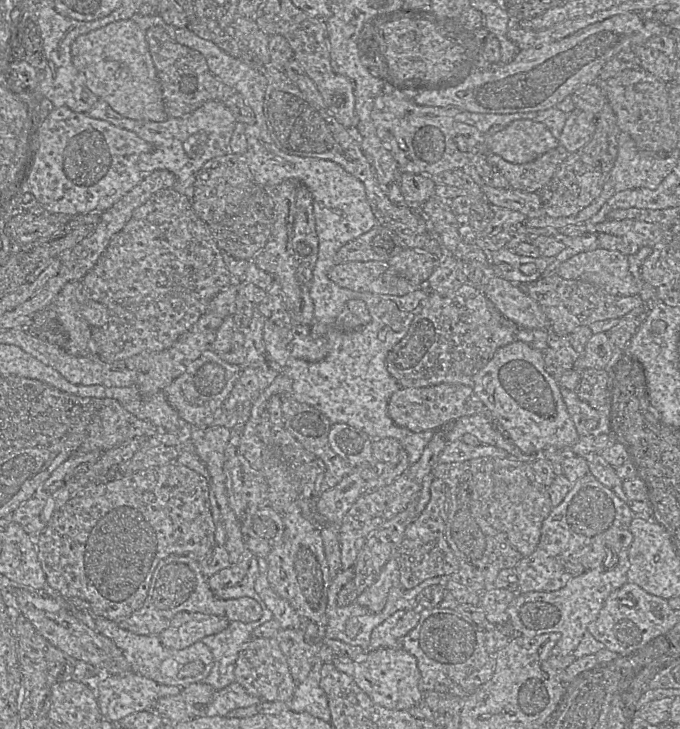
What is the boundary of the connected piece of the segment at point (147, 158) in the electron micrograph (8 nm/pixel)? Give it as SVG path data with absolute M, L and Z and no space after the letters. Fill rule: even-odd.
M97 97L89 114L137 135L145 143L145 152L138 160L142 176L156 172L172 172L176 177L175 189L190 199L193 198L193 187L199 171L210 161L230 153L230 141L240 124L228 106L215 100L202 103L182 117L144 121L122 116Z

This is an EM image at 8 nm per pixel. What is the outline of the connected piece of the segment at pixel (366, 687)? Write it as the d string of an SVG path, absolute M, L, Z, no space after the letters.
M387 646L367 649L367 652L352 659L336 659L342 671L351 675L361 689L382 706L396 709L411 709L426 702L426 689L417 659L403 646Z

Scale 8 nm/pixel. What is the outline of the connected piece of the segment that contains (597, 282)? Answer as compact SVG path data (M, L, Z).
M601 248L577 253L558 264L555 273L565 280L589 282L609 295L636 294L636 283L628 272L626 257L614 249Z

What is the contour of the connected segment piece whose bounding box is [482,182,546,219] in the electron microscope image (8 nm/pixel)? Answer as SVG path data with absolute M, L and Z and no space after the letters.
M482 182L483 198L494 208L508 208L521 212L526 219L545 216L542 199L537 193L512 186L495 186Z

